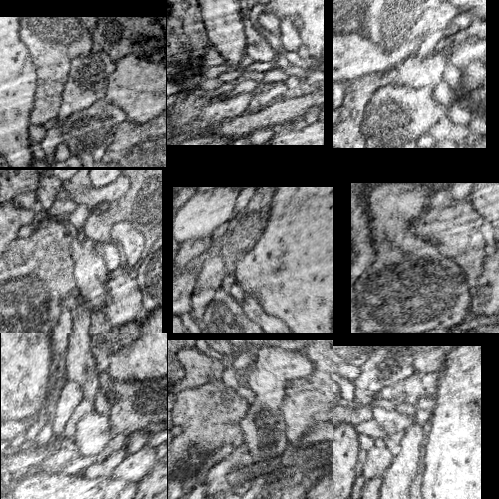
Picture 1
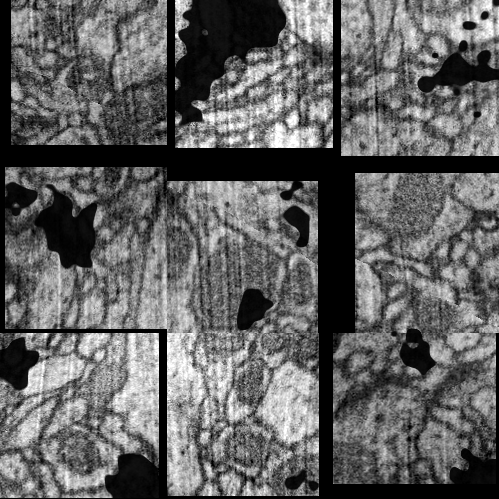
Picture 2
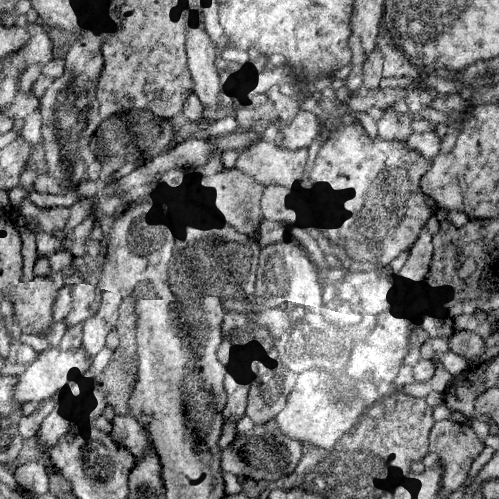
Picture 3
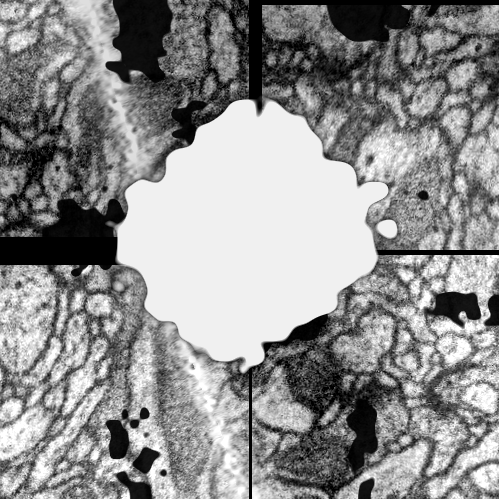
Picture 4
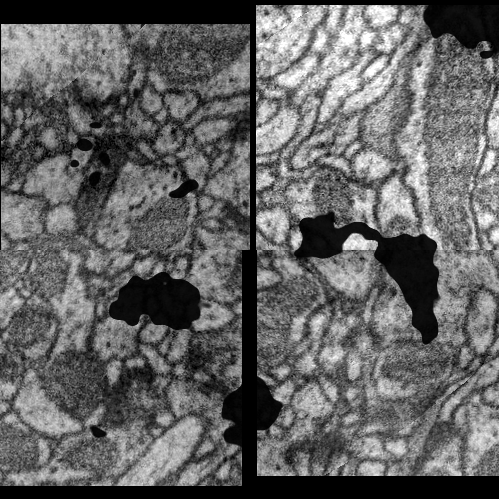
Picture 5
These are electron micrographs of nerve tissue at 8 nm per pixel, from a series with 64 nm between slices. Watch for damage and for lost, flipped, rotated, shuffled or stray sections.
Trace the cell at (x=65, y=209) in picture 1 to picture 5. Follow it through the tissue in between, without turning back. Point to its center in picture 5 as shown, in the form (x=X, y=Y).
(x=152, y=332)

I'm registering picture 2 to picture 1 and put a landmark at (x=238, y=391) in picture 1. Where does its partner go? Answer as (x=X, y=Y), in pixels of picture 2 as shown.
(x=62, y=46)

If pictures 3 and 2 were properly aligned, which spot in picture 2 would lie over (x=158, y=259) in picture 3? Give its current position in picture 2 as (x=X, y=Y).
(x=182, y=284)

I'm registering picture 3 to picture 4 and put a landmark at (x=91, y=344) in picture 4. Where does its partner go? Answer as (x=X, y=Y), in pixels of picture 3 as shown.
(x=102, y=302)

